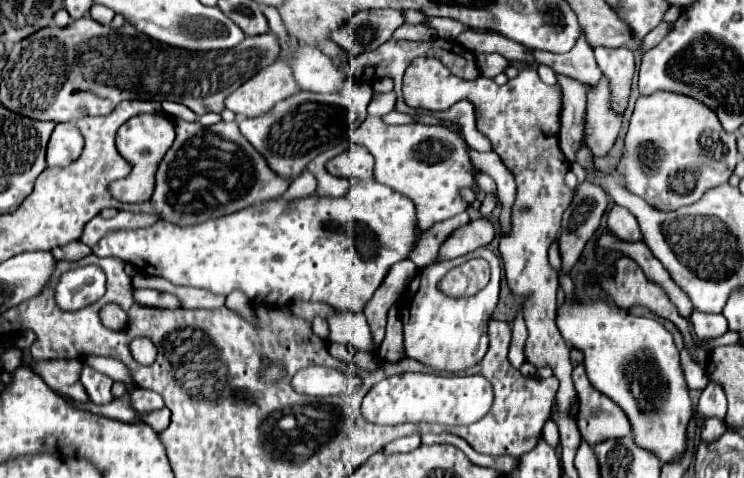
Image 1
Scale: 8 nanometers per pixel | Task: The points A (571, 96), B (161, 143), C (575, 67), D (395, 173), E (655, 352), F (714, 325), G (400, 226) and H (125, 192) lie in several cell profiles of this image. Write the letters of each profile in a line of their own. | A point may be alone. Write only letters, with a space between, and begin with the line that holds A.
A
B H
C
D
E
F
G

